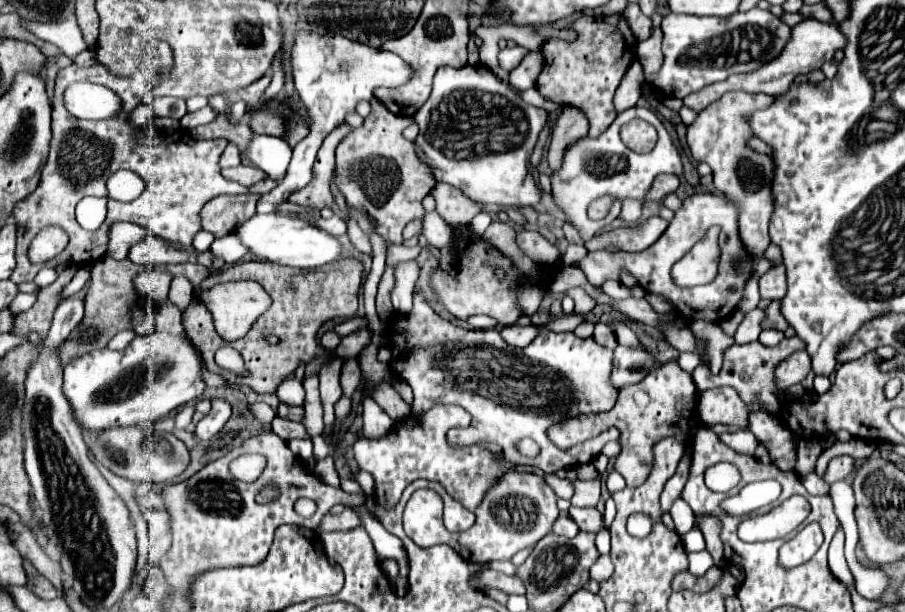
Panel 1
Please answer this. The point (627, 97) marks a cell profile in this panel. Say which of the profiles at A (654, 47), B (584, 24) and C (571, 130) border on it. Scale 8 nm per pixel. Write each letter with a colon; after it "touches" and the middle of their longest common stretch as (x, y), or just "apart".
A: touches (641, 65)
B: touches (618, 86)
C: apart

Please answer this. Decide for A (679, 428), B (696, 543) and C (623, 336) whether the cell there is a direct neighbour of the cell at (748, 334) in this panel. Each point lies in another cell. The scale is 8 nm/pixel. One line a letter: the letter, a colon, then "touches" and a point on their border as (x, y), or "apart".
A: apart
B: apart
C: apart

